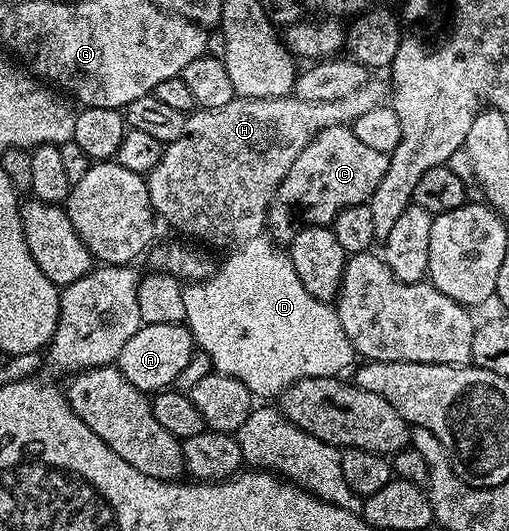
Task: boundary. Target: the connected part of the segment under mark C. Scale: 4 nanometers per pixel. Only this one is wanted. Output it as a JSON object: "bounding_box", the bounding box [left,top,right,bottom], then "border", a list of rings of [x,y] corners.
{"bounding_box":[267,126,388,245],"border":[[[351,126],[327,127],[313,137],[306,149],[302,149],[298,161],[290,165],[290,173],[286,173],[280,182],[276,198],[268,208],[267,226],[271,238],[280,245],[291,244],[298,230],[295,211],[303,207],[308,207],[309,224],[328,225],[336,218],[336,214],[347,207],[367,204],[374,189],[382,185],[382,177],[386,177],[387,168],[388,155],[362,145]]]}

